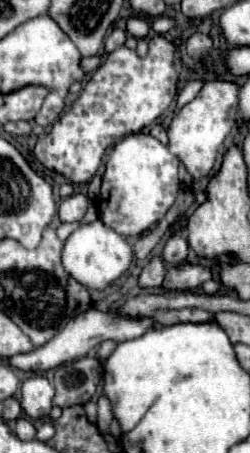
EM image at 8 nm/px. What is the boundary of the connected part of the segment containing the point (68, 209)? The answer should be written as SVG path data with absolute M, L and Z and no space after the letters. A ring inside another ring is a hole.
M75 193L67 199L61 201L59 205L59 219L63 223L75 223L75 221L81 221L87 213L87 207L89 207L91 199L87 195L81 195L81 193Z

